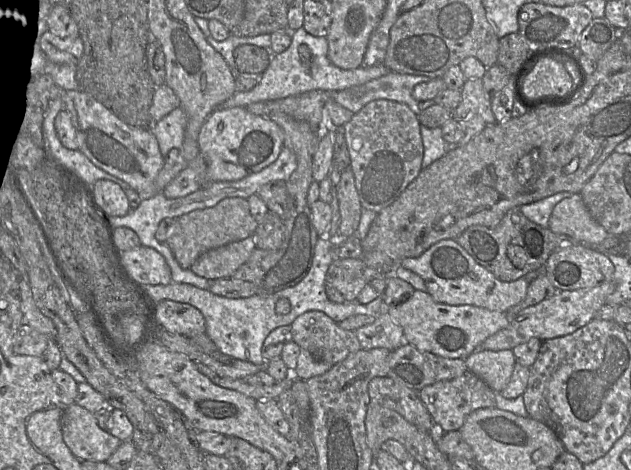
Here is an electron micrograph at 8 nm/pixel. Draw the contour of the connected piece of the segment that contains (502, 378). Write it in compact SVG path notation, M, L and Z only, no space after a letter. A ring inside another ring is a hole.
M476 350L465 359L467 371L483 380L494 392L501 392L509 382L516 364L512 350Z

